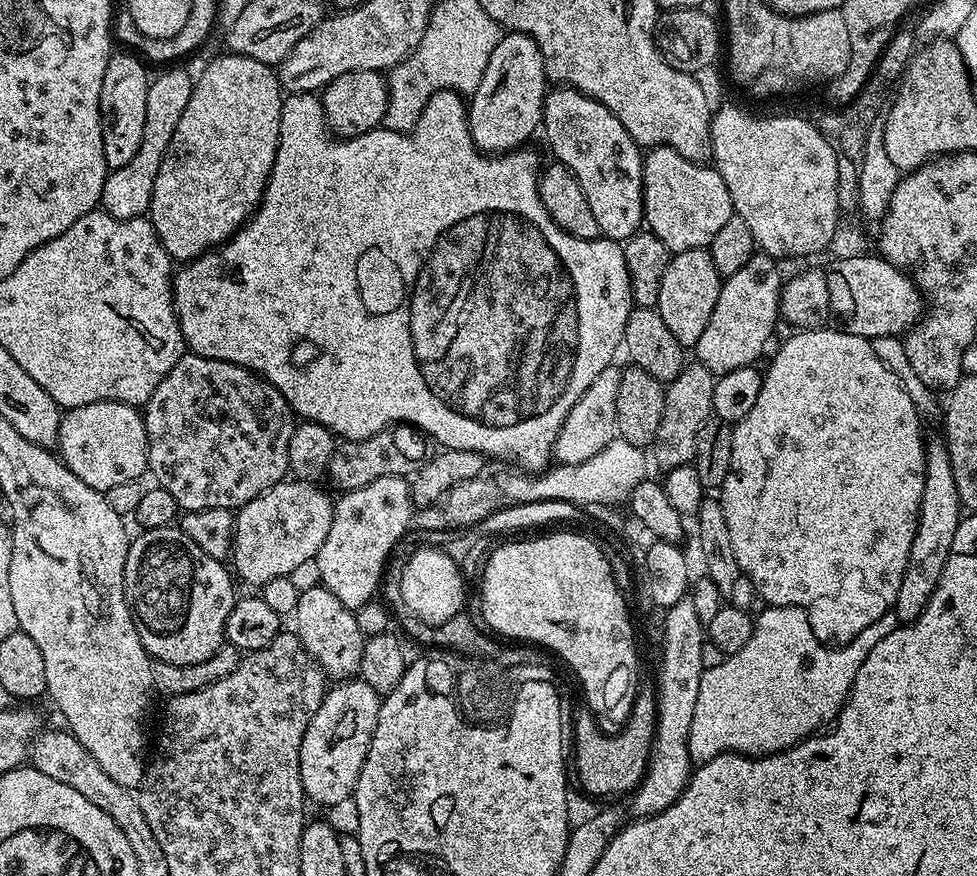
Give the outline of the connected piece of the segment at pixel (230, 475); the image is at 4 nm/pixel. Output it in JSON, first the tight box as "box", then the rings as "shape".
{"box":[143,354,298,512],"shape":[[[186,354],[158,382],[158,390],[143,405],[148,439],[148,472],[159,487],[174,494],[177,509],[184,512],[231,508],[238,510],[289,475],[290,438],[298,423],[292,406],[271,381],[241,364]]]}

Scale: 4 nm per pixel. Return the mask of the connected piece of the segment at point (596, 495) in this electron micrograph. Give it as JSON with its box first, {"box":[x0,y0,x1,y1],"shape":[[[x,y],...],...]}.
{"box":[498,438,648,506],"shape":[[[617,438],[611,440],[602,451],[599,451],[598,454],[581,464],[560,464],[559,466],[549,467],[543,474],[536,474],[533,476],[521,474],[519,471],[516,471],[517,473],[508,472],[504,477],[498,480],[500,495],[508,504],[540,502],[539,497],[545,496],[547,500],[570,500],[577,506],[589,506],[592,504],[616,506],[618,502],[623,503],[627,501],[628,497],[631,496],[633,492],[634,486],[647,477],[646,460],[648,464],[648,458],[647,455],[645,458],[644,454],[645,451],[643,449]]]}

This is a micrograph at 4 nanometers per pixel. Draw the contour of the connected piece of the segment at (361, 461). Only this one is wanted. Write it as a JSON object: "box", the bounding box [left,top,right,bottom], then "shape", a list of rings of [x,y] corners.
{"box":[327,422,429,492],"shape":[[[403,422],[386,427],[372,436],[367,436],[365,440],[344,440],[337,443],[330,458],[327,479],[332,479],[340,490],[349,492],[362,486],[370,486],[370,482],[378,482],[378,478],[411,477],[423,466],[425,460],[429,459],[427,443],[429,444],[429,441],[425,433]]]}

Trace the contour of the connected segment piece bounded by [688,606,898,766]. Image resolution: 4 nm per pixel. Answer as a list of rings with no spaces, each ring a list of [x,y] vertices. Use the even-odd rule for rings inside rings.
[[[768,606],[763,610],[765,612],[761,616],[757,615],[755,617],[752,633],[750,634],[750,642],[746,642],[746,646],[742,646],[742,650],[738,650],[733,656],[725,656],[722,666],[706,668],[702,674],[702,682],[698,686],[698,703],[694,706],[694,722],[690,722],[690,738],[688,739],[688,749],[690,750],[690,758],[693,765],[705,764],[710,762],[710,758],[718,758],[718,754],[726,754],[727,752],[736,752],[739,756],[751,756],[753,758],[757,756],[772,756],[776,752],[785,752],[785,750],[793,748],[800,741],[817,735],[821,729],[831,725],[836,717],[840,715],[840,711],[843,710],[844,704],[848,700],[848,692],[852,688],[854,678],[858,674],[862,662],[866,662],[866,654],[870,654],[870,650],[874,650],[874,646],[878,646],[878,642],[882,642],[882,638],[886,638],[886,634],[890,634],[898,626],[895,611],[887,610],[876,622],[867,626],[866,630],[862,630],[849,644],[829,646],[814,636],[814,632],[810,628],[810,622],[807,621],[807,614],[804,608],[795,608],[794,606],[778,606],[774,608]]]

